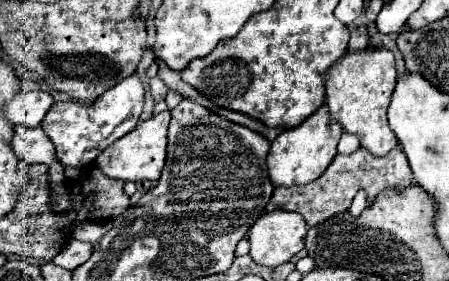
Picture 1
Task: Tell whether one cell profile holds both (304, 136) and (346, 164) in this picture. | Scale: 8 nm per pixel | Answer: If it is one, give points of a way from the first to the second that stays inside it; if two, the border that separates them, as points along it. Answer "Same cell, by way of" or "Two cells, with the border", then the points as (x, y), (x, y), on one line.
Two cells, with the border (275, 188), (312, 183), (312, 181), (319, 179), (320, 175), (324, 174), (324, 171), (326, 171), (328, 165), (335, 159), (337, 154)

